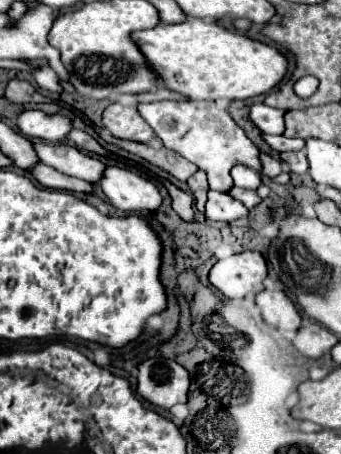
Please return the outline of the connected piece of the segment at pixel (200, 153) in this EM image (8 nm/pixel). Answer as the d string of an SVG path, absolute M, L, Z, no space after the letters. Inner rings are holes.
M159 101L159 103L141 103L139 111L143 119L153 127L155 135L171 151L177 151L209 177L209 187L217 191L229 191L233 179L229 175L231 167L243 163L261 171L259 167L259 149L247 139L245 131L231 119L231 115L219 107L215 101Z

